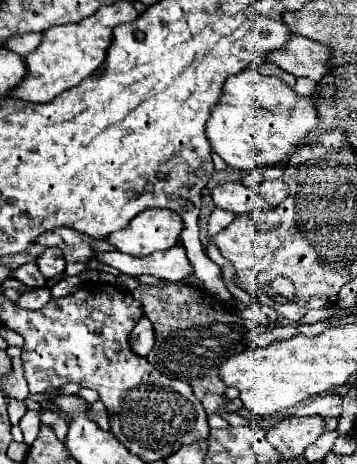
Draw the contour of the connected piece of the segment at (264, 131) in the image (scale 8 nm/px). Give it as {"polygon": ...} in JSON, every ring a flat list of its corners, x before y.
{"polygon":[[244,69,228,77,220,101,212,107,206,137,212,153,218,153,234,169,262,169,282,161,298,141,320,123,312,99,298,97,282,79,264,77]]}

